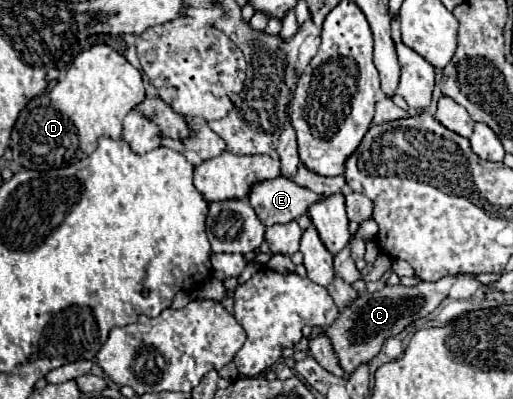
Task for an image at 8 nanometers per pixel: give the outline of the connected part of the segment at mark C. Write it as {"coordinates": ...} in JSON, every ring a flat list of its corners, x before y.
{"coordinates":[[471,274,465,276,445,276,437,282,419,282,417,286,385,286,383,290,377,290,369,296,359,296,355,302,351,302,343,312,339,312,337,320,327,328,327,336,333,342,333,348,339,356,339,362,347,374,355,372,355,366,371,362,383,342,391,336,397,336,403,332,409,324,413,324,417,318,425,318,431,314,443,298,447,298,449,288,457,278,471,278]]}

